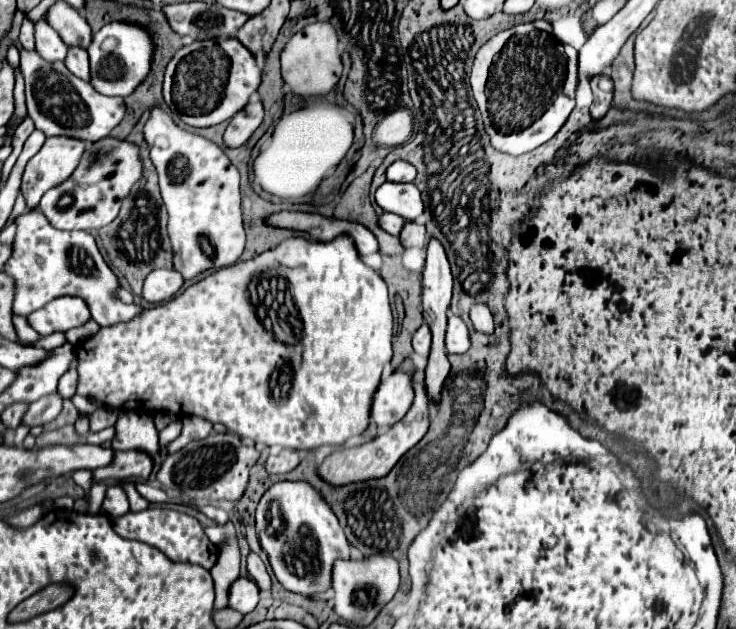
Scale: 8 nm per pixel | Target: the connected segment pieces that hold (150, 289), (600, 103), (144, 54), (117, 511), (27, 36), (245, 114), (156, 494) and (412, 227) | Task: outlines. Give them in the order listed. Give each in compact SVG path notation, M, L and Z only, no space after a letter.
M154 270L148 274L148 278L144 282L142 296L148 302L160 304L160 302L174 298L178 294L178 290L182 288L182 284L184 284L184 278L176 270Z
M600 74L590 78L590 84L594 92L594 104L590 106L590 114L594 120L600 120L612 106L612 80Z
M110 22L100 32L94 34L88 54L90 54L90 84L96 92L104 96L126 98L134 88L148 76L152 64L152 36L138 24Z
M114 484L106 490L106 496L104 496L104 502L102 502L102 508L100 508L106 516L110 518L118 518L122 514L126 514L130 508L128 508L128 498L124 488L120 484Z
M24 18L24 24L22 24L22 30L20 30L20 42L26 50L32 50L34 48L34 26L30 24L28 18Z
M252 100L246 108L242 108L228 124L226 132L224 132L224 146L226 148L240 148L244 146L252 134L256 132L256 128L262 124L262 116L264 116L264 108L258 100Z
M146 482L136 484L136 488L138 488L138 492L140 492L148 502L154 502L154 504L162 504L162 502L164 502L164 497L167 496L164 490L160 490L160 488L152 488L152 486L148 486Z
M406 222L400 232L400 242L404 248L426 244L426 226L418 222Z

